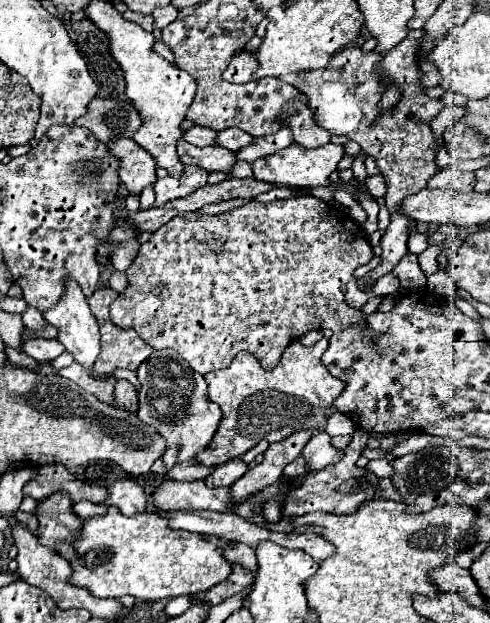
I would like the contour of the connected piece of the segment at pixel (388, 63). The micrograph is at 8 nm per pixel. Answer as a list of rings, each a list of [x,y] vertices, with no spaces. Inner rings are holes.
[[[405,39],[399,43],[387,57],[383,57],[383,73],[391,77],[403,89],[403,101],[391,113],[383,113],[379,117],[379,97],[383,93],[383,85],[379,83],[379,73],[375,73],[375,53],[363,53],[359,47],[347,47],[341,53],[335,53],[327,67],[313,69],[313,71],[299,71],[287,73],[279,77],[283,83],[297,87],[301,93],[307,93],[309,107],[315,113],[315,121],[323,129],[335,135],[345,135],[357,141],[365,155],[371,155],[377,161],[381,175],[387,181],[387,195],[385,205],[391,213],[391,223],[383,231],[381,237],[381,265],[375,267],[365,279],[379,279],[399,263],[399,259],[407,253],[407,233],[409,225],[413,223],[403,211],[403,199],[411,193],[419,193],[427,187],[427,181],[437,173],[435,157],[439,153],[437,137],[431,131],[431,121],[441,113],[445,107],[441,99],[425,95],[425,87],[421,85],[421,69],[419,69],[419,41]]]

